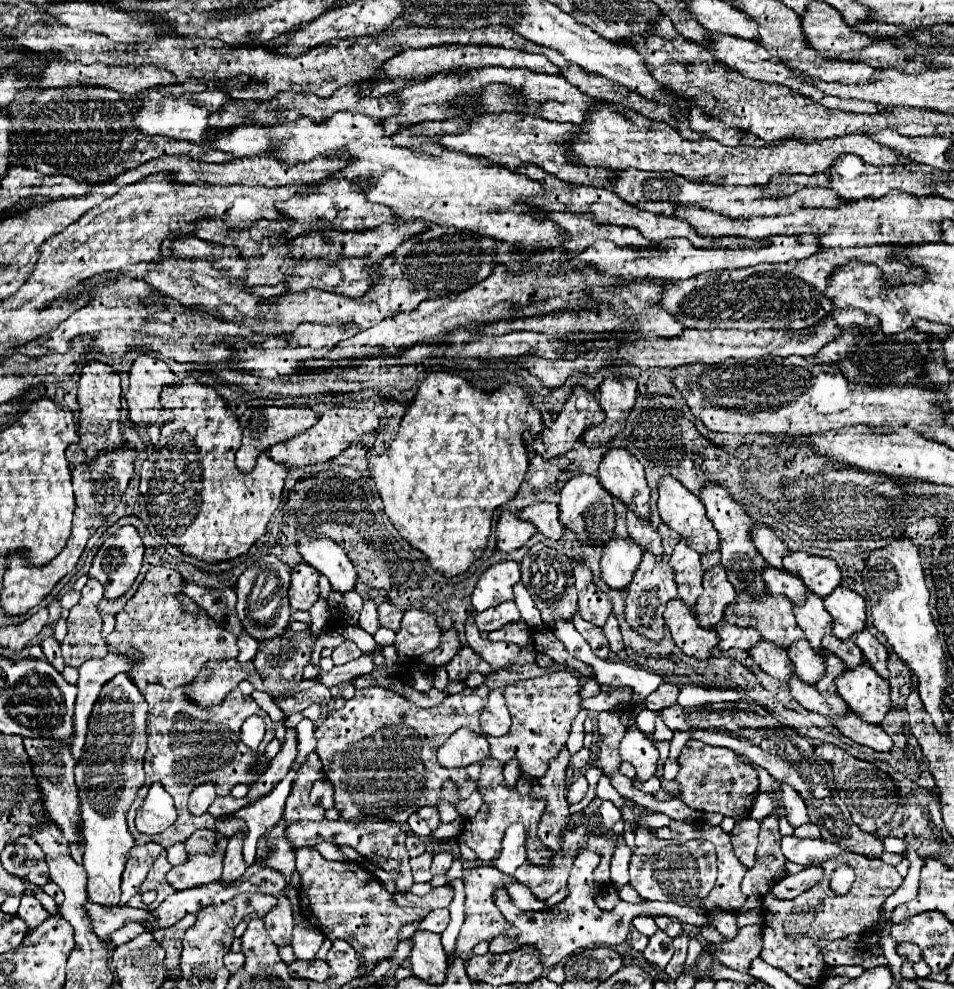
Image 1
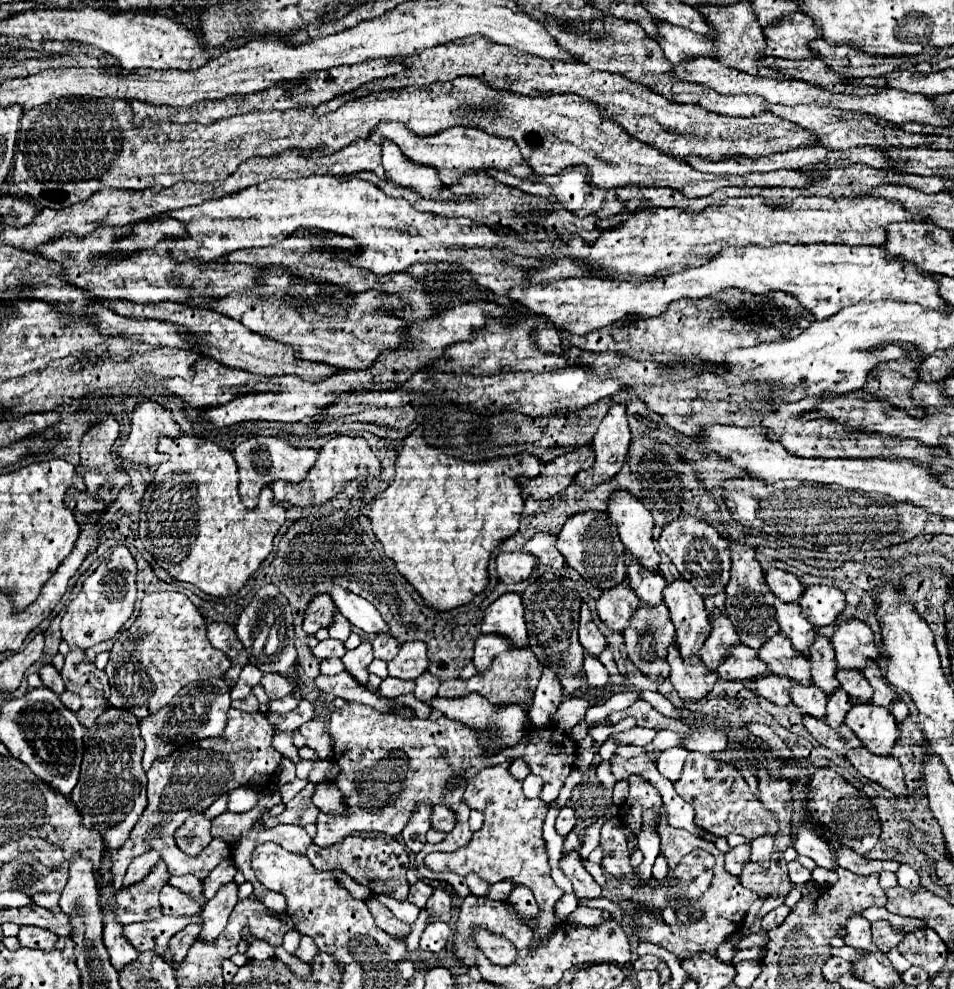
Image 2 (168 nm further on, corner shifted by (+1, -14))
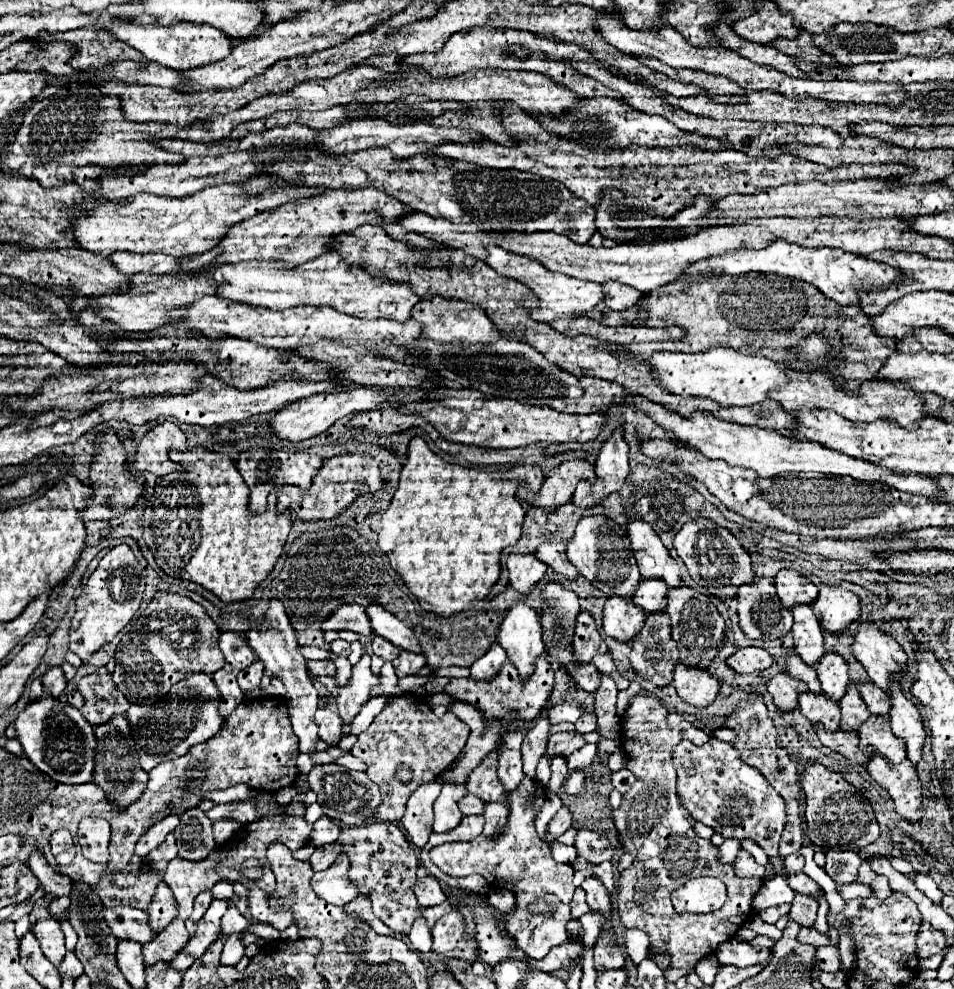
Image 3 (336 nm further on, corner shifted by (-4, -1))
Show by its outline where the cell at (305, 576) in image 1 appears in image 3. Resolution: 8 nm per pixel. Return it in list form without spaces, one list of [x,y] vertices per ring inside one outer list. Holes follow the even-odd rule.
[[[344,605],[336,615],[330,615],[322,623],[324,631],[354,631],[358,635],[370,635],[372,625],[362,605]]]

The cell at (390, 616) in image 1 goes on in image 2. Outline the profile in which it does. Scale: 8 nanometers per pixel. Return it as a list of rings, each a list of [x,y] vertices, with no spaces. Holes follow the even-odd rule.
[[[377,634],[373,638],[373,654],[375,658],[381,658],[389,662],[399,652],[399,642],[391,634]]]

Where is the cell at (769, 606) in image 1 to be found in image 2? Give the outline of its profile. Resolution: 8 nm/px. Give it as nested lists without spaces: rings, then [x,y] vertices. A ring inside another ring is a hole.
[[[777,632],[773,638],[769,638],[759,648],[757,654],[759,654],[759,660],[767,662],[769,670],[773,674],[783,674],[783,676],[789,676],[803,684],[807,684],[811,680],[809,660],[793,648],[791,640],[787,640],[787,636],[783,636],[783,632]]]

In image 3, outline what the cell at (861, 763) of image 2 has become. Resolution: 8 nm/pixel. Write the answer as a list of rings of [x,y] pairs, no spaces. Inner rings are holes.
[[[874,755],[868,763],[868,773],[890,795],[894,801],[894,811],[902,819],[918,823],[924,817],[920,779],[908,759],[900,763],[900,767],[892,767],[886,759]]]

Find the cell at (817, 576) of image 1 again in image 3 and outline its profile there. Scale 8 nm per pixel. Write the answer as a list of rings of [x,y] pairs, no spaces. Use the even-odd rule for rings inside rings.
[[[824,585],[812,609],[824,631],[832,635],[842,635],[850,627],[850,623],[858,621],[860,599],[852,591],[846,591],[842,587]]]

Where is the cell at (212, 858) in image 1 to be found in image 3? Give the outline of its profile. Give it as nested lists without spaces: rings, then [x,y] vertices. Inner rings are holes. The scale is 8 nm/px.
[[[164,881],[156,887],[146,913],[148,913],[148,923],[154,933],[160,933],[174,919],[176,903],[172,903],[172,895],[170,895],[168,885]]]

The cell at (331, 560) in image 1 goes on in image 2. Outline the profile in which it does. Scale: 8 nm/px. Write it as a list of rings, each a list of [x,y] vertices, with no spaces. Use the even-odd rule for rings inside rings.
[[[333,584],[329,596],[333,598],[337,610],[339,610],[353,626],[361,628],[363,632],[367,632],[367,634],[389,632],[389,628],[387,628],[385,620],[381,618],[379,610],[377,610],[371,602],[363,600],[361,596],[349,592],[347,588],[343,588],[343,586],[339,586],[339,584]]]

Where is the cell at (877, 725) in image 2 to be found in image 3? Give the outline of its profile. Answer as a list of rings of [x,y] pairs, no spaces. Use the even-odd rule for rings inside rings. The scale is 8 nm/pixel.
[[[872,715],[868,719],[868,723],[864,723],[864,727],[860,727],[858,737],[860,737],[862,747],[868,747],[868,745],[874,747],[874,751],[878,755],[882,755],[884,759],[888,759],[892,763],[892,767],[906,759],[904,743],[900,743],[900,739],[896,739],[896,735],[892,735],[890,723],[882,717]]]

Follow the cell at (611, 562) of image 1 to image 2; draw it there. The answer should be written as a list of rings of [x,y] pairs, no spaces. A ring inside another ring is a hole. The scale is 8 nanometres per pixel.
[[[625,578],[617,586],[603,590],[603,594],[597,598],[597,614],[599,618],[617,632],[623,632],[627,628],[627,620],[639,606],[639,600],[635,598],[635,592],[629,588],[629,580]]]

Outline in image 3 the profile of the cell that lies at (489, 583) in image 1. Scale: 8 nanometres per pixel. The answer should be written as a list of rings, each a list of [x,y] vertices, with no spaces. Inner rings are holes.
[[[514,603],[514,607],[506,611],[498,631],[498,643],[510,663],[518,669],[522,681],[528,681],[534,673],[536,659],[546,653],[538,613],[526,603]]]

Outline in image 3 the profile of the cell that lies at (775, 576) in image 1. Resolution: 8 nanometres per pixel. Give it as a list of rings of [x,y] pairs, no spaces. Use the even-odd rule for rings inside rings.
[[[794,607],[794,625],[792,625],[792,635],[794,635],[794,649],[800,655],[800,659],[806,665],[816,665],[824,651],[824,637],[822,637],[822,627],[812,611],[812,607]]]

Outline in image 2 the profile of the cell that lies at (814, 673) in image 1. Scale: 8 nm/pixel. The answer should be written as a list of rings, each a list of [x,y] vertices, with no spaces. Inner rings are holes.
[[[797,682],[797,686],[791,688],[791,700],[799,706],[801,714],[811,714],[815,718],[825,716],[827,694],[823,694],[819,688],[815,688],[813,682],[809,686],[803,686],[801,682]]]

